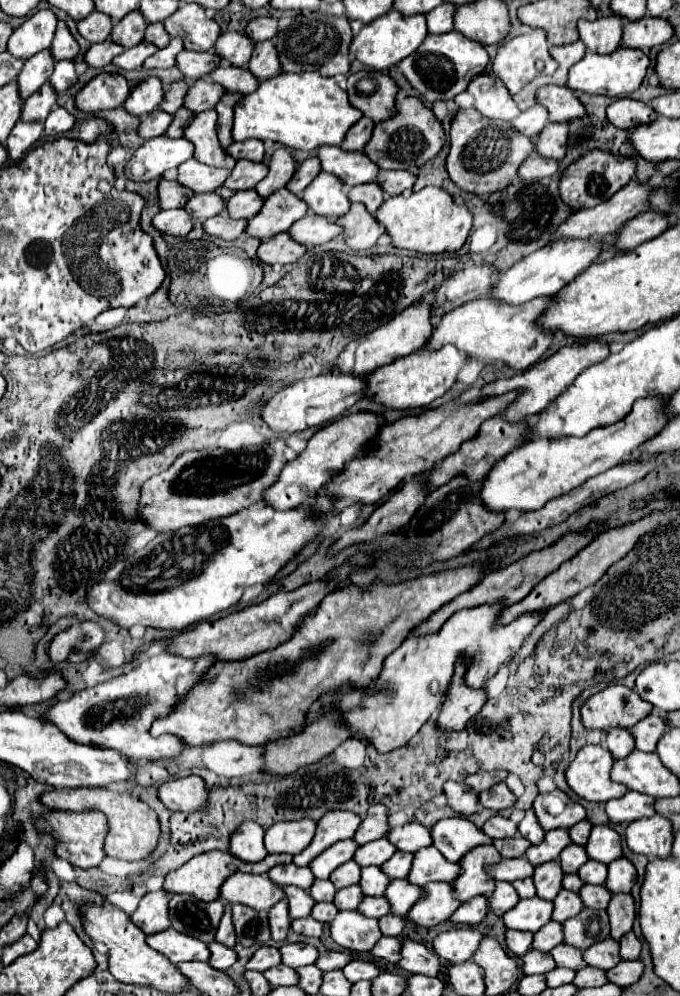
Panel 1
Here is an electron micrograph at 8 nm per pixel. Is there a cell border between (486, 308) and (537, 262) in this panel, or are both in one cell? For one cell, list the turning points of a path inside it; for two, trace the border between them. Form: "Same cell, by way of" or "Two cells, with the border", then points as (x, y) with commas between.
Two cells, with the border (489, 296), (489, 298), (497, 299), (499, 302), (506, 302), (516, 305), (527, 303), (528, 301), (535, 299), (536, 297), (553, 296)

